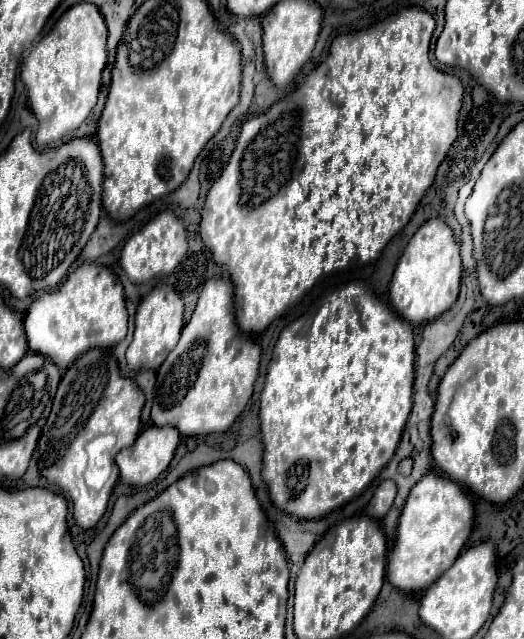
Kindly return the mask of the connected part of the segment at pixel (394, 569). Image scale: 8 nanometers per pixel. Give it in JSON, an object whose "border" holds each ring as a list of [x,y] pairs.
{"border":[[[426,473],[414,487],[398,521],[396,543],[388,559],[388,581],[400,591],[428,589],[460,555],[474,525],[474,507],[464,489],[446,475]]]}

